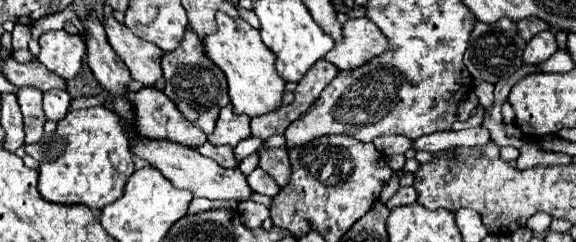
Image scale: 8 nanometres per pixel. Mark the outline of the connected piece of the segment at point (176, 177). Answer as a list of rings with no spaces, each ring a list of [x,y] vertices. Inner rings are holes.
[[[144,138],[144,142],[140,142],[140,146],[136,146],[136,150],[132,150],[136,156],[148,160],[154,168],[158,168],[176,188],[188,190],[192,192],[192,196],[202,196],[202,198],[210,198],[210,200],[236,200],[236,202],[244,202],[252,198],[252,188],[248,186],[246,176],[234,168],[222,168],[220,164],[216,164],[214,160],[202,156],[200,152],[180,146],[176,142],[168,142],[168,140],[150,140]]]

